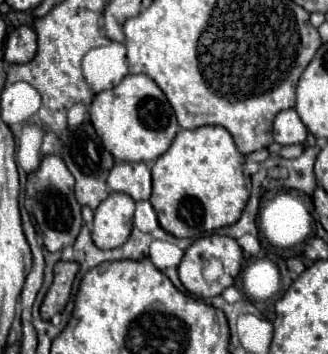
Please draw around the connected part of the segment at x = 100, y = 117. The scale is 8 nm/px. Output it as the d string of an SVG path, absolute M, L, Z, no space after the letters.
M126 75L114 89L96 93L90 103L90 121L106 151L118 161L156 161L176 137L180 125L162 89L148 75Z

